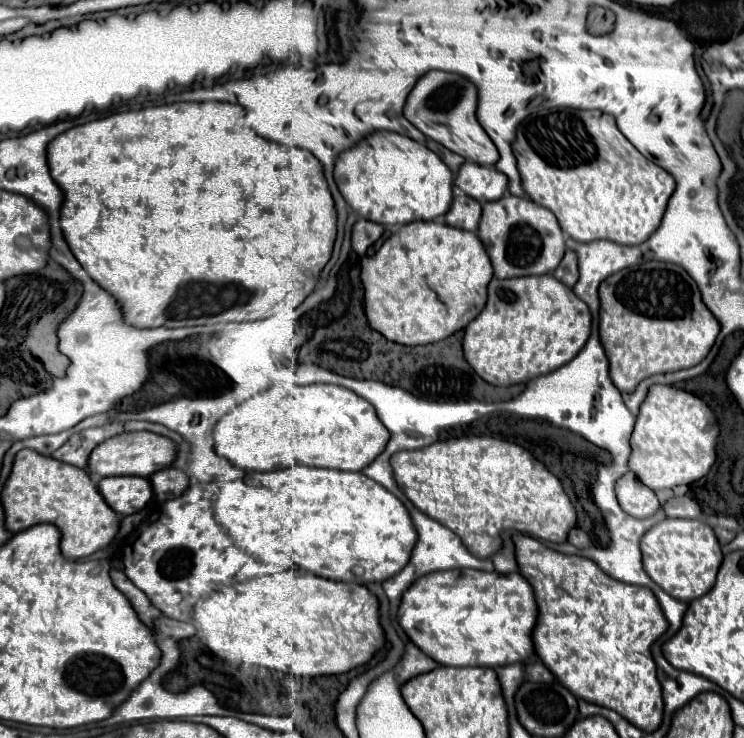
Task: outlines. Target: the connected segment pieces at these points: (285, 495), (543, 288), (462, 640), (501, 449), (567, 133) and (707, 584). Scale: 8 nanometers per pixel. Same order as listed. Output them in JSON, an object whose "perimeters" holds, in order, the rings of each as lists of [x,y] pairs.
{"perimeters":[[[[290,465],[276,471],[250,471],[242,479],[224,483],[214,493],[214,517],[234,537],[236,547],[280,567],[298,565],[314,575],[346,583],[384,583],[410,561],[418,541],[416,527],[404,503],[364,473]]],[[[552,275],[518,277],[518,279],[492,279],[488,285],[488,303],[484,311],[466,327],[464,355],[472,369],[492,385],[516,385],[540,375],[546,375],[568,361],[572,361],[590,337],[592,315],[588,305],[576,293],[562,285]]],[[[452,569],[452,573],[432,573],[432,577],[420,577],[400,603],[400,625],[408,637],[442,665],[454,667],[502,667],[510,663],[526,661],[534,655],[534,627],[538,621],[538,605],[532,585],[520,573],[476,571],[476,569]]],[[[460,437],[450,441],[438,441],[428,449],[404,451],[392,457],[392,469],[396,483],[406,493],[406,497],[428,517],[440,521],[444,527],[452,529],[462,537],[464,545],[480,559],[490,559],[502,547],[502,531],[518,531],[544,541],[564,543],[570,529],[576,525],[576,509],[570,497],[564,493],[562,483],[554,477],[544,463],[524,447],[496,439],[496,437]]],[[[570,107],[536,111],[522,121],[514,141],[514,153],[524,191],[530,199],[542,207],[548,207],[556,215],[562,231],[584,243],[596,239],[608,239],[620,245],[644,243],[660,227],[668,199],[676,189],[674,177],[646,159],[620,133],[614,117],[602,111],[578,111]]],[[[664,519],[642,537],[646,573],[672,597],[690,603],[708,593],[722,565],[722,549],[712,527],[698,519]]]]}

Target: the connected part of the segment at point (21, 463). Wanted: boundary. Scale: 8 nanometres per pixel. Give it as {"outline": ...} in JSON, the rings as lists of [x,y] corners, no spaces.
{"outline":[[[22,449],[2,491],[6,513],[6,529],[20,533],[36,523],[54,523],[62,531],[62,555],[66,559],[82,559],[108,547],[120,531],[120,517],[114,513],[88,471],[44,457],[32,449]]]}

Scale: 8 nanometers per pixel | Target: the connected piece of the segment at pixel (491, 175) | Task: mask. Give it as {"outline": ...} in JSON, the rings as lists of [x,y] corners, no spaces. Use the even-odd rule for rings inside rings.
{"outline":[[[470,161],[460,167],[454,183],[482,205],[500,199],[508,191],[508,177],[504,173],[496,167],[484,167]]]}

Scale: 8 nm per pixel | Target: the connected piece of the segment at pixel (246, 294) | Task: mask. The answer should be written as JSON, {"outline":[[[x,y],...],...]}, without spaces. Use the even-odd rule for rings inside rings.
{"outline":[[[172,103],[162,107],[146,107],[140,111],[116,113],[104,119],[96,119],[58,135],[48,145],[48,165],[52,179],[64,191],[60,225],[64,237],[86,269],[86,273],[112,293],[124,307],[126,321],[140,327],[190,327],[212,325],[230,321],[258,321],[272,315],[274,309],[296,309],[308,293],[312,293],[318,273],[330,261],[336,241],[336,205],[330,195],[322,163],[300,147],[284,147],[256,135],[244,123],[244,107],[234,103]]]}

